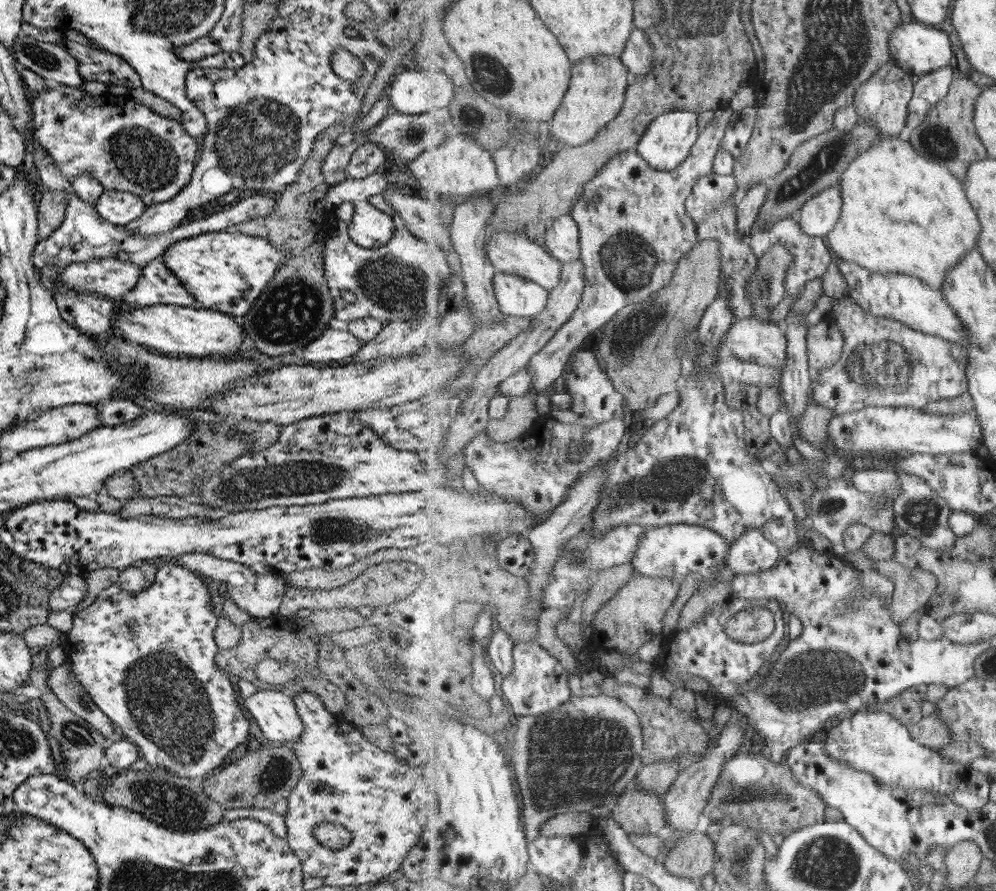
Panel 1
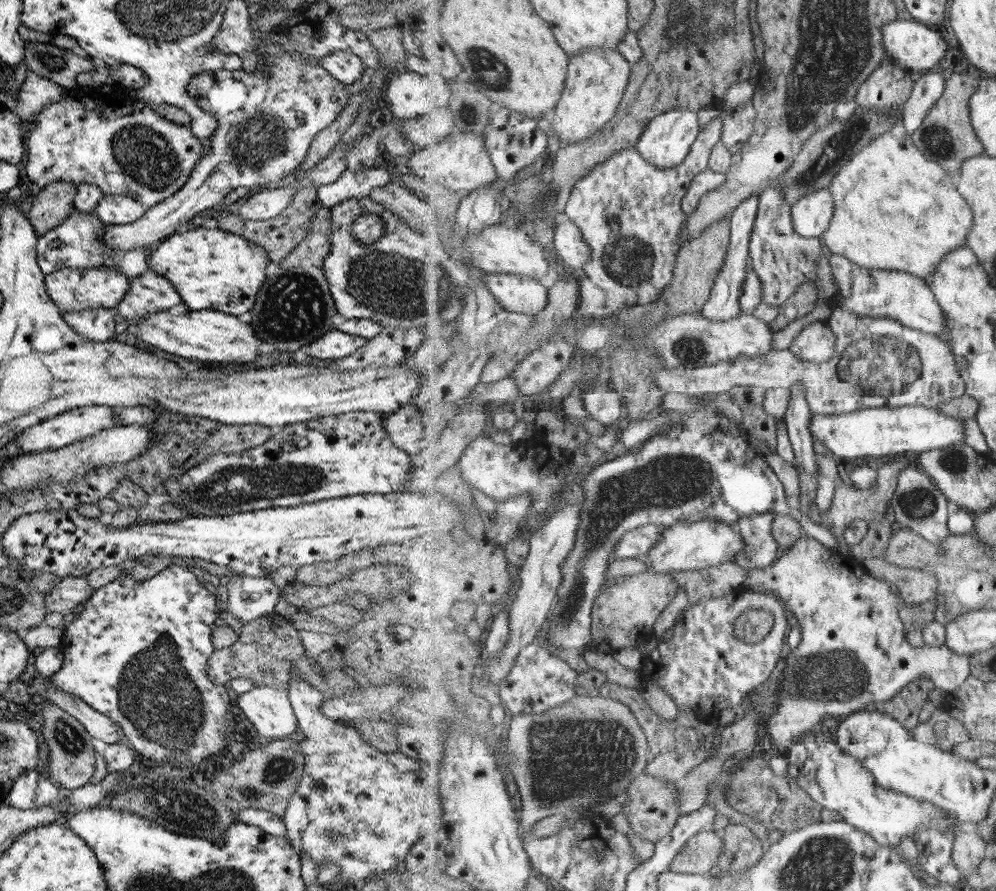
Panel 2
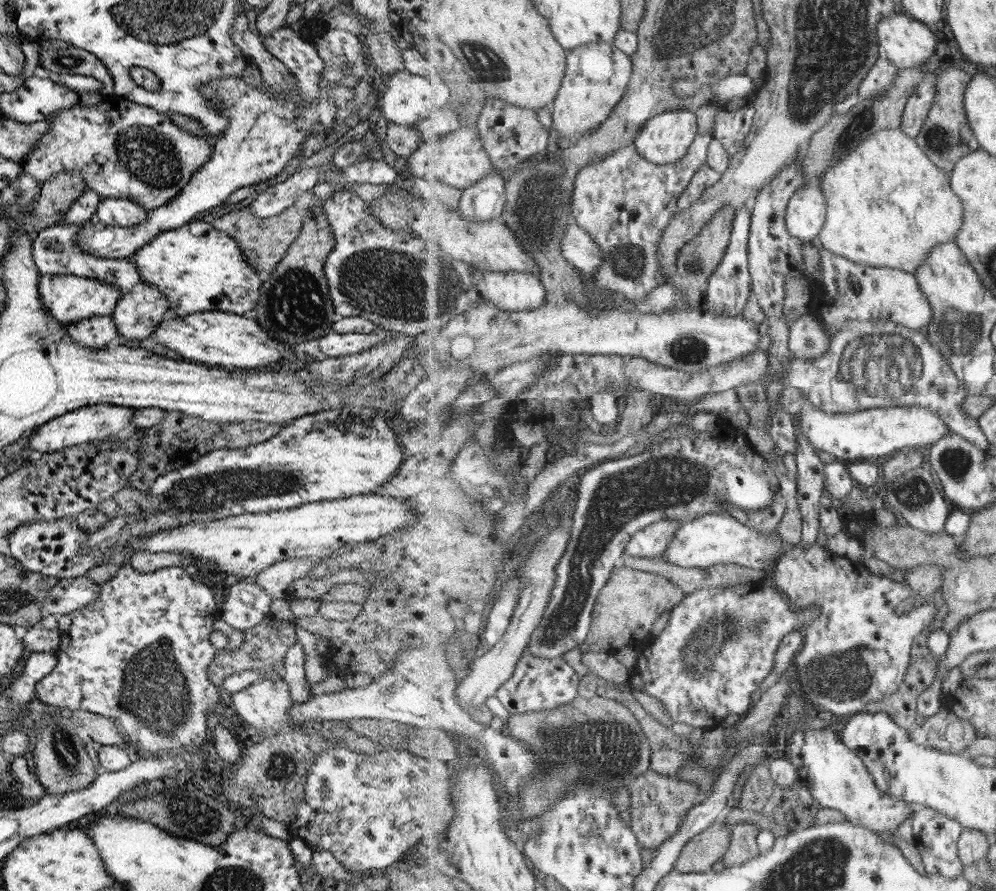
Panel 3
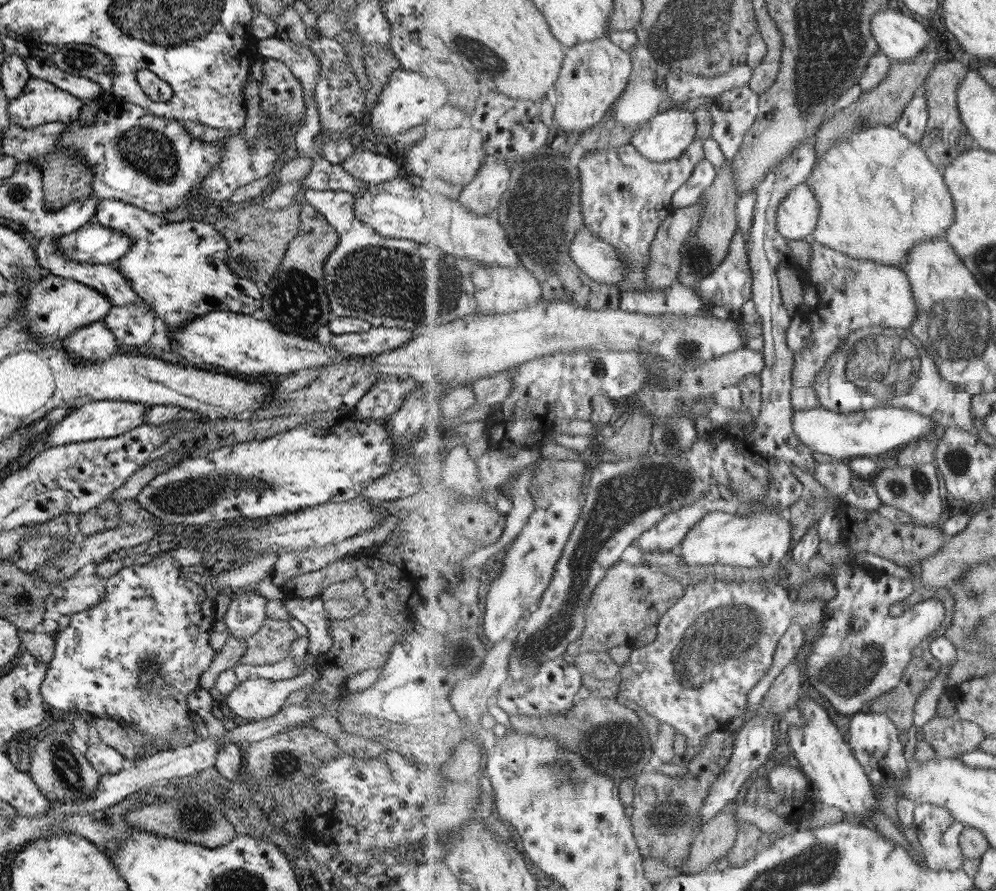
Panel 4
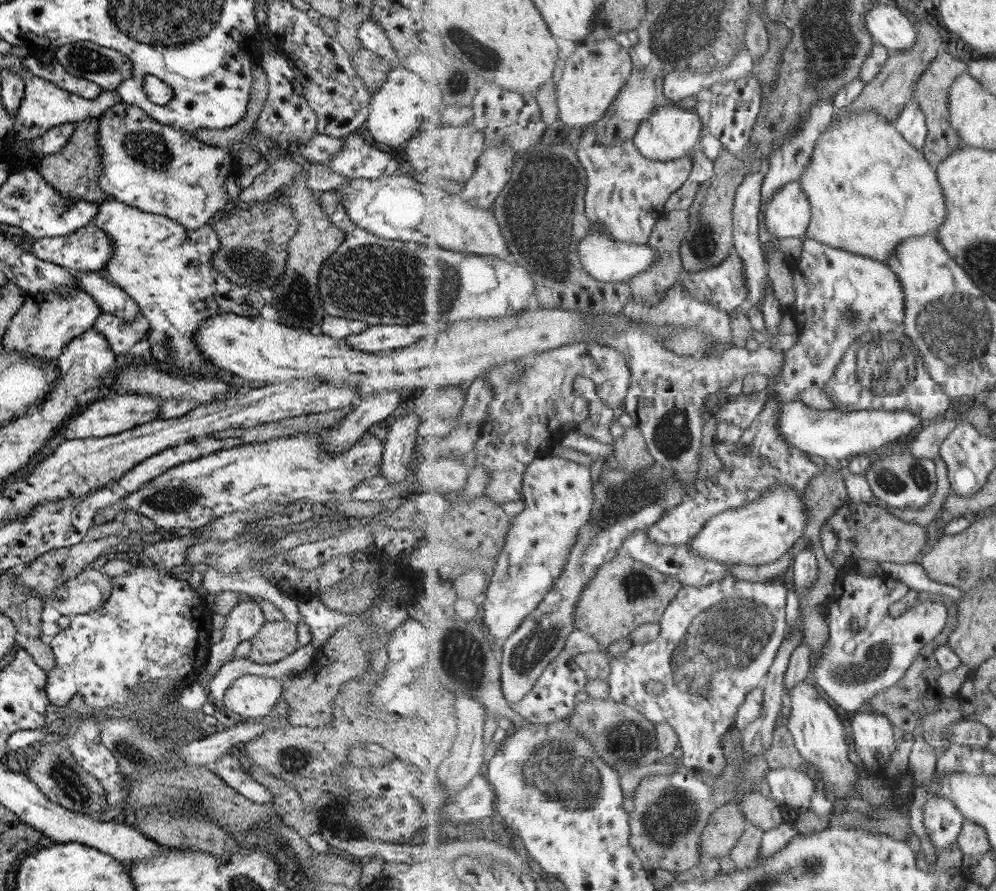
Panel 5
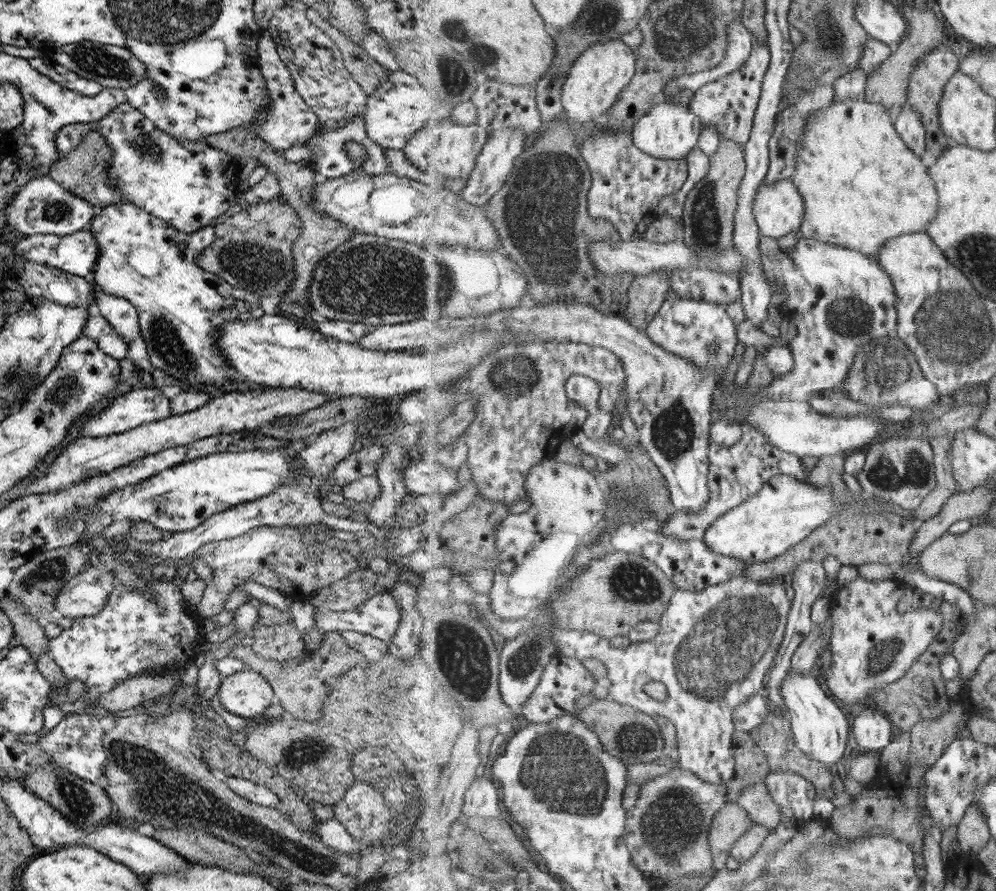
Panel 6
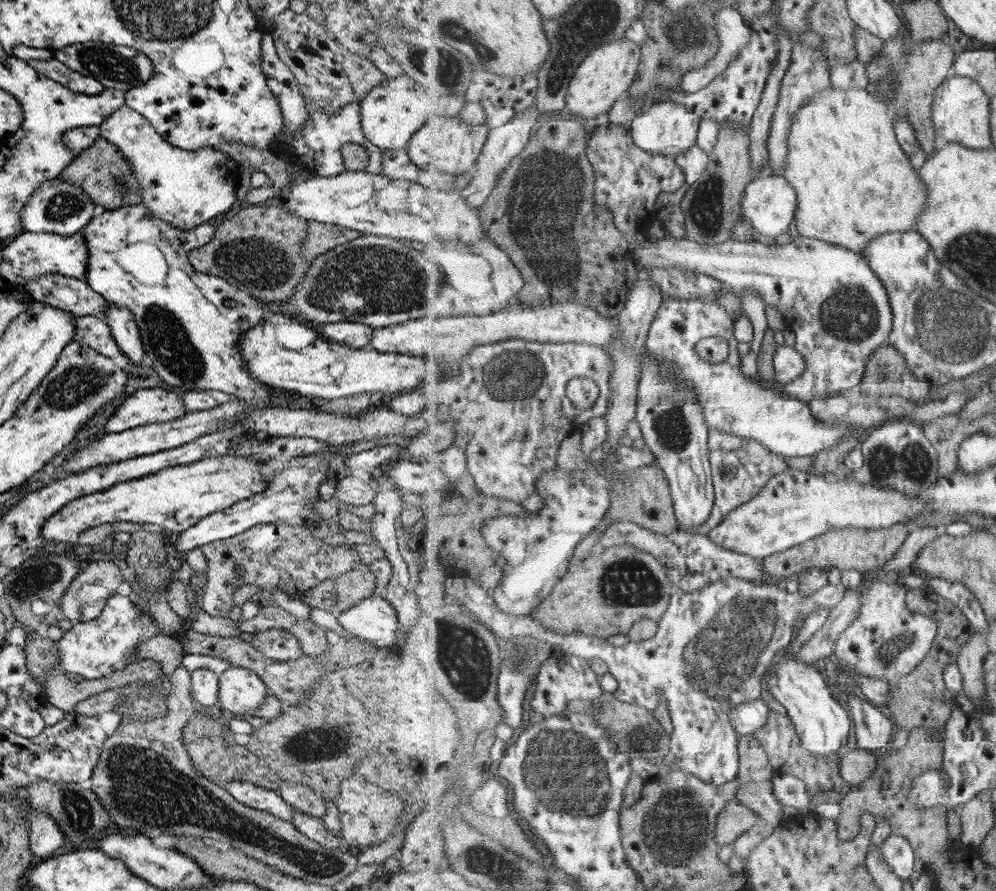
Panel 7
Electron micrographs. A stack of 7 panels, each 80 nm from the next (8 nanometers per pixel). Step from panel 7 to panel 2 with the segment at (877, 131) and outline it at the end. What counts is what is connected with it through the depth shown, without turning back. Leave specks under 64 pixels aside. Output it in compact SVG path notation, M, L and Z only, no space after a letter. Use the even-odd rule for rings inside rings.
M887 131L880 134L875 140L872 140L867 147L864 147L859 154L853 156L851 162L841 168L833 182L831 182L831 197L835 198L835 216L831 220L831 228L822 236L830 254L846 256L849 260L855 261L855 264L862 265L863 268L885 269L909 272L919 278L929 278L943 260L943 257L952 250L959 247L965 247L967 234L973 228L975 216L971 205L965 201L963 194L957 189L957 178L949 174L942 165L927 158L918 145L914 143L912 135L897 136L893 132Z

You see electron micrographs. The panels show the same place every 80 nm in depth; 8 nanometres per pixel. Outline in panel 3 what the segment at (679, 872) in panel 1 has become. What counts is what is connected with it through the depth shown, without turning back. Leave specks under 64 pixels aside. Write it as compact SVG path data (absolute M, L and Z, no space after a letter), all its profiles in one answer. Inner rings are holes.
M719 819L692 838L682 850L676 869L683 873L707 873L729 850L733 827Z

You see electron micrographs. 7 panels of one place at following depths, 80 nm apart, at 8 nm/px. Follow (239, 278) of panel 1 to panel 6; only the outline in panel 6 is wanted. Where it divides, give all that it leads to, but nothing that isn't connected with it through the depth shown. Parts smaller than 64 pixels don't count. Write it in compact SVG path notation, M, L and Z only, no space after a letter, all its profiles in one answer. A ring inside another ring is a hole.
M129 203L102 205L101 212L93 216L87 230L96 241L95 266L92 283L103 293L125 299L135 308L138 316L138 332L145 343L147 358L157 370L189 384L188 387L219 387L229 382L228 364L212 335L220 326L232 320L252 320L263 315L259 294L234 288L220 276L205 272L195 264L196 256L210 245L215 236L208 225L196 232L181 233L163 220L144 212L142 208Z

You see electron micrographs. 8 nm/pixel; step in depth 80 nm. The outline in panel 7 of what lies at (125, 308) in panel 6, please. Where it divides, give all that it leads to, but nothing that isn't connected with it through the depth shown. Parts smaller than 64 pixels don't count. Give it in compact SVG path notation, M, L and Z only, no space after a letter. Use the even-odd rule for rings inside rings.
M107 303L103 321L109 327L113 340L118 344L121 355L132 364L139 364L144 352L131 312Z

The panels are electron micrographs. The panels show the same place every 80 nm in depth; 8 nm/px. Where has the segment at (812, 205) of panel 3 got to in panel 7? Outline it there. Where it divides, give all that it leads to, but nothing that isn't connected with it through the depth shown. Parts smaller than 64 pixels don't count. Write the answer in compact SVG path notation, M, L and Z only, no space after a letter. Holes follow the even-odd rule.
M785 176L761 177L747 186L746 195L743 196L742 215L749 219L759 234L775 239L780 234L794 233L798 205L798 194Z

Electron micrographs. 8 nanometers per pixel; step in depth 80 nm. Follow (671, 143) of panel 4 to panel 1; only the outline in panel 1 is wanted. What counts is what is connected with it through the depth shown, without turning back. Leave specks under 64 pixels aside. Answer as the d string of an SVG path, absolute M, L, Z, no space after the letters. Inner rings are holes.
M680 110L663 113L663 116L658 116L650 124L646 134L638 142L637 152L652 168L671 171L689 158L700 134L697 111Z

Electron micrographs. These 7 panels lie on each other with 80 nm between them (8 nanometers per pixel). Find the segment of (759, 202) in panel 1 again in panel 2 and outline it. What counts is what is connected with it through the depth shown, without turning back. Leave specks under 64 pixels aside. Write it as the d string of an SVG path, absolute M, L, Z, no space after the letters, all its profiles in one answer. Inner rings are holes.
M761 194L753 195L739 205L731 214L732 228L728 255L722 271L715 279L713 294L706 306L703 308L703 314L711 320L726 321L743 314L741 308L741 297L743 297L743 285L747 280L748 265L750 262L750 240L757 222L757 212L759 208Z

